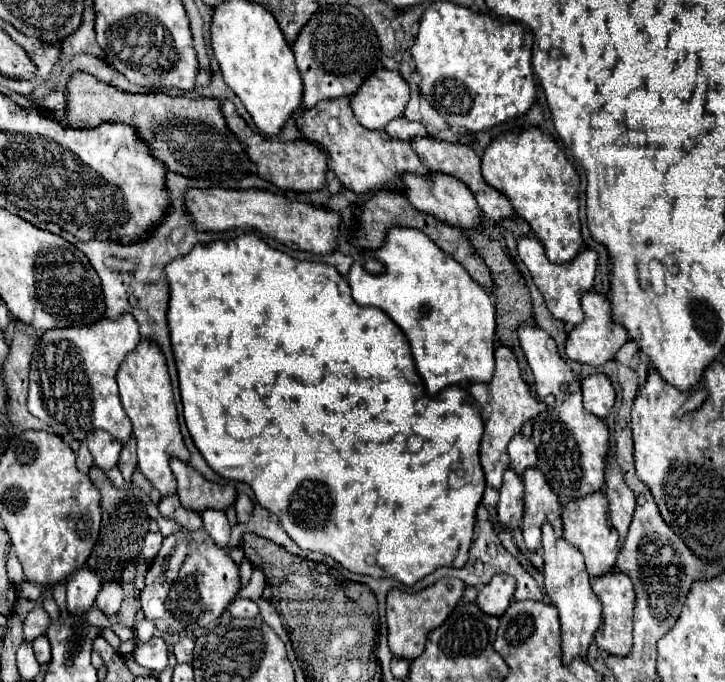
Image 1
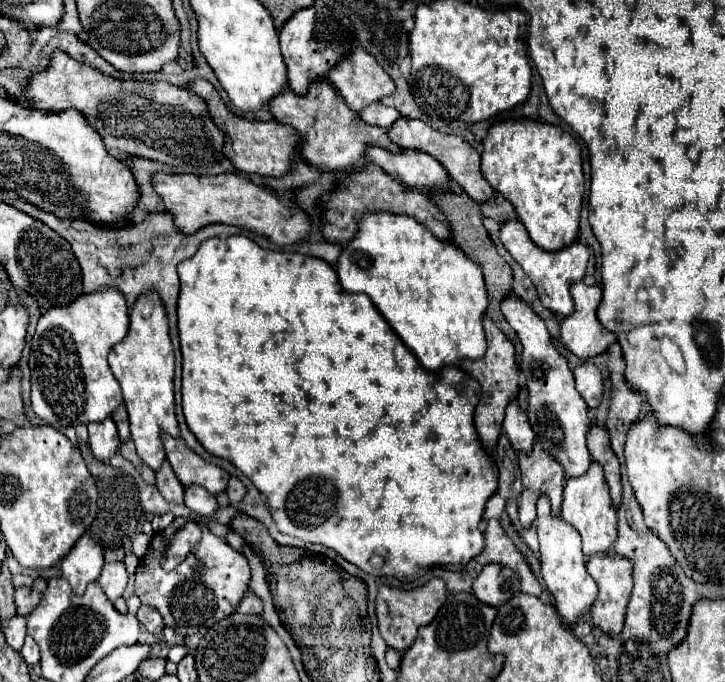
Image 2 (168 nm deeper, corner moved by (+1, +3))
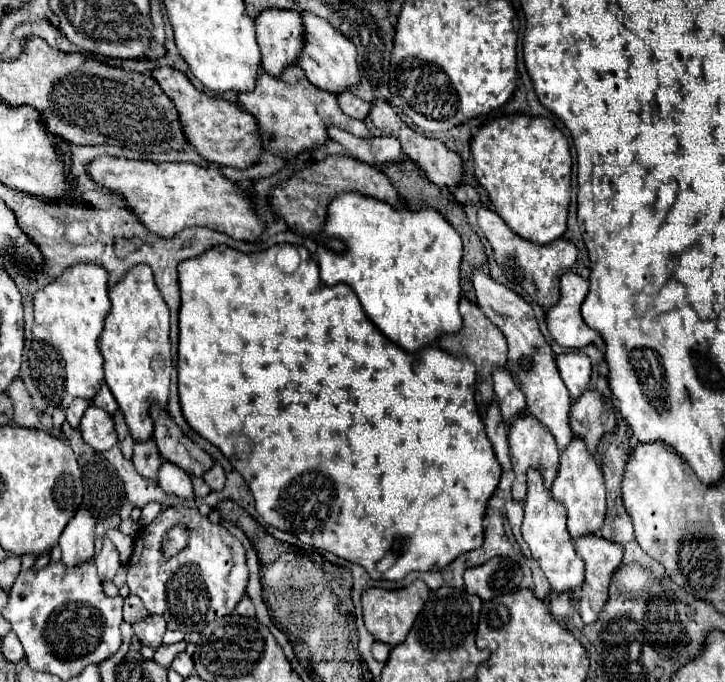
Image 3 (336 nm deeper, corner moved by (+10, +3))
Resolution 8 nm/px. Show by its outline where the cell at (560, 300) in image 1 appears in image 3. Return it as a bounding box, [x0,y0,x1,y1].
[478,209,578,307]

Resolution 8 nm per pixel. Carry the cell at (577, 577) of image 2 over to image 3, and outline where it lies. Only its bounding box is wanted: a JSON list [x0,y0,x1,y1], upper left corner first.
[522,469,584,593]

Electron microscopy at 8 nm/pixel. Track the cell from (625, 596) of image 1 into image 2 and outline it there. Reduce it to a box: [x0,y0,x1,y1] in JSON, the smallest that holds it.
[587,553,633,635]

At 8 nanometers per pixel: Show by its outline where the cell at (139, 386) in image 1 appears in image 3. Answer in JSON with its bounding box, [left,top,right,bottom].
[100,265,170,443]

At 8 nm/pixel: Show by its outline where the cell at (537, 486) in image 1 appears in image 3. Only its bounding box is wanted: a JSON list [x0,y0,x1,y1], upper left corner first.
[508,415,560,503]

